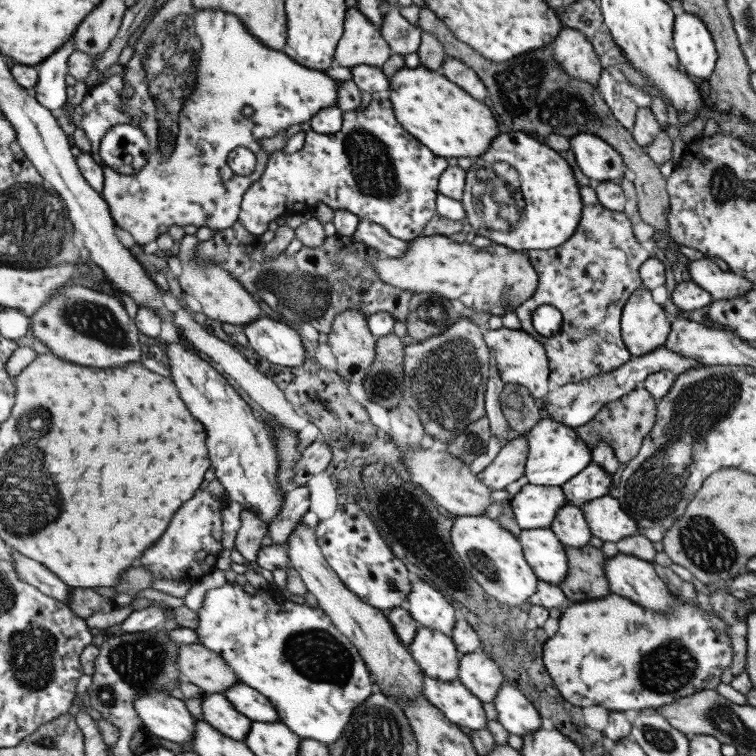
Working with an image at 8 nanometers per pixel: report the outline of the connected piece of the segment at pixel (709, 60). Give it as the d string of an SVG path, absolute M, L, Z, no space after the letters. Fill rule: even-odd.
M693 14L674 16L672 46L682 70L695 80L707 80L717 61L716 49L707 28Z

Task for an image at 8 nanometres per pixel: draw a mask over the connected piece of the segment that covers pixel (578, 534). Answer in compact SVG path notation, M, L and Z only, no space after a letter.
M569 502L558 511L549 530L554 533L561 545L571 548L587 545L592 536L580 508Z

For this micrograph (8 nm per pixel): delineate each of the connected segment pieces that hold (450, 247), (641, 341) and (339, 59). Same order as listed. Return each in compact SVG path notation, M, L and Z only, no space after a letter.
M439 234L411 239L403 256L391 258L379 253L368 260L383 283L405 292L437 294L466 312L503 316L531 298L537 288L537 273L531 267L526 251L495 244L478 248Z
M637 289L624 303L620 314L620 335L632 356L649 354L666 342L670 322L662 306L653 302L650 292Z
M347 7L342 25L342 36L336 43L335 66L383 66L392 56L379 30L373 27L355 7Z

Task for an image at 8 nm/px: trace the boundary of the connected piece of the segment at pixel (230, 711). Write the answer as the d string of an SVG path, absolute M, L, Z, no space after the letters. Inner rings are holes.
M223 693L204 694L200 705L201 718L217 732L238 741L243 741L247 736L251 721L237 712Z

